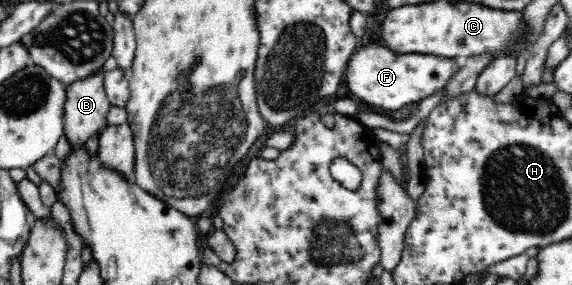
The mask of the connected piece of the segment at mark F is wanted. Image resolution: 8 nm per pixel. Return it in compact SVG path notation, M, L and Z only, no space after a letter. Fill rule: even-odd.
M369 41L351 56L345 79L350 92L381 109L397 111L407 104L420 103L438 91L443 91L451 76L459 71L462 60L423 53L395 53L381 44Z

